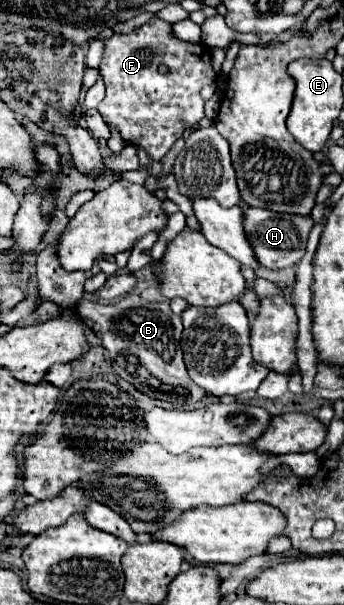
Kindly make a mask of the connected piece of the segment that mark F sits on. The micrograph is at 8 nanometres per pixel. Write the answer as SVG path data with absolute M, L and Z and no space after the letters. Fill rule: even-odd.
M150 19L146 25L136 27L132 33L114 33L104 41L104 55L100 63L100 73L106 85L106 97L98 105L100 115L106 123L118 127L124 141L138 145L148 151L148 155L160 161L184 133L182 121L196 125L204 117L204 99L200 95L204 85L212 85L216 81L216 73L210 63L210 49L204 43L188 43L180 41L172 25L160 19ZM166 65L168 71L160 73L158 67Z

